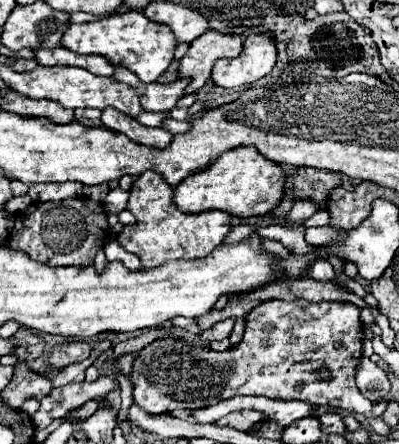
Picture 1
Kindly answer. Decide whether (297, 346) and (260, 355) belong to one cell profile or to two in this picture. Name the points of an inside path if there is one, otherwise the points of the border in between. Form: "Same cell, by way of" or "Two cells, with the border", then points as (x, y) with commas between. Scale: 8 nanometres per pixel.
Same cell, by way of (278, 348)

